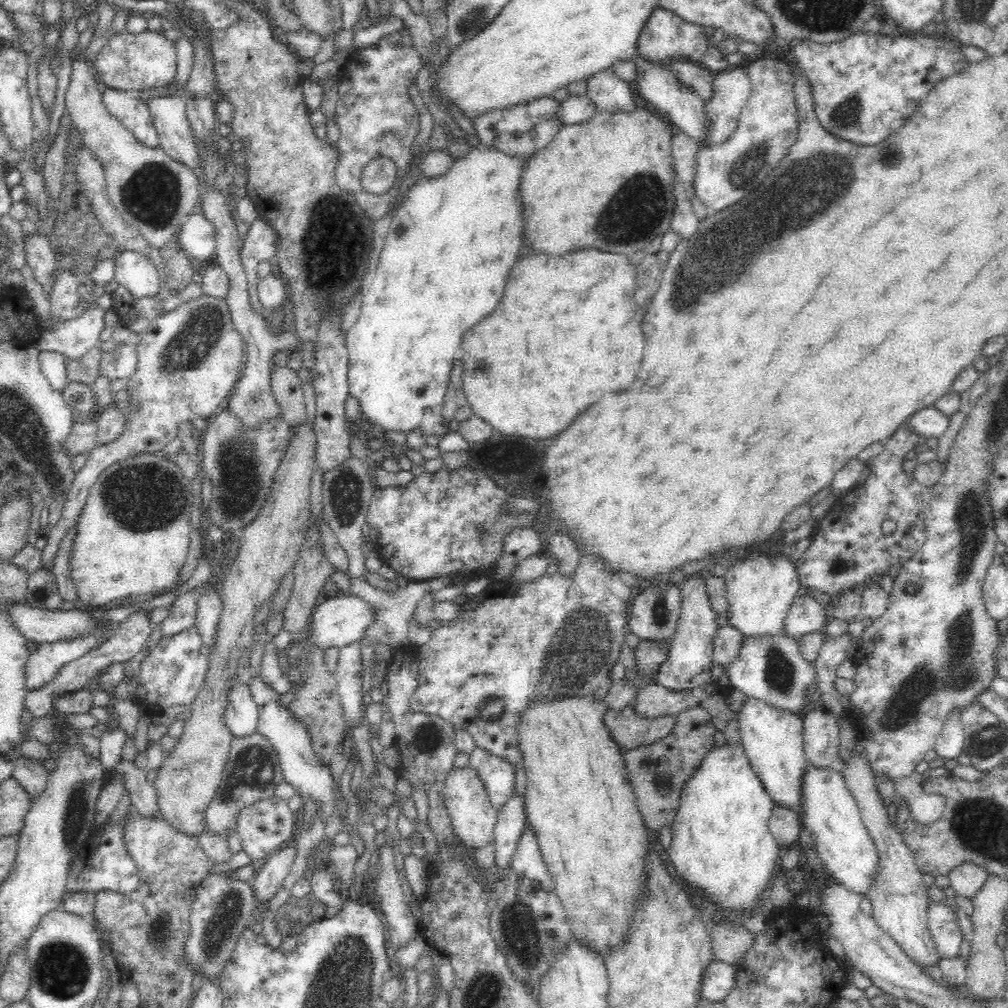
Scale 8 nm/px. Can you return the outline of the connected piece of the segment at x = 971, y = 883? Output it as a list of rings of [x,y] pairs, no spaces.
[[[966,862],[964,865],[956,866],[948,874],[949,893],[971,899],[984,886],[988,876],[989,873],[983,866],[974,863]]]

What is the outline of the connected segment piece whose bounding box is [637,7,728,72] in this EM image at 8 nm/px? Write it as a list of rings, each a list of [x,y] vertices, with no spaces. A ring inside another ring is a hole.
[[[662,7],[650,14],[650,18],[638,38],[637,52],[663,61],[671,58],[692,59],[707,69],[718,72],[726,70],[728,65],[725,56],[718,51],[717,47],[708,47],[705,26],[695,24],[695,22],[686,22],[673,10]]]

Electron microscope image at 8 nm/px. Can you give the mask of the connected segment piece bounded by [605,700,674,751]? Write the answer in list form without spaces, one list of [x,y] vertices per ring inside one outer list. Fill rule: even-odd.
[[[634,703],[626,704],[622,710],[608,710],[605,717],[606,725],[610,728],[614,739],[623,746],[623,751],[630,750],[634,746],[648,746],[660,738],[664,738],[674,728],[674,718],[670,715],[658,716],[658,718],[647,718],[641,714]]]

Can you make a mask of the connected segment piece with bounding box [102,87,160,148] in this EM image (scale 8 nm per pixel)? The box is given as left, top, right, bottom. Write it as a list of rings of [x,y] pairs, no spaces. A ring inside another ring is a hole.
[[[107,87],[102,93],[106,109],[130,129],[130,132],[144,146],[156,148],[160,144],[158,131],[154,126],[152,113],[146,100],[138,96],[136,90],[118,90]]]

